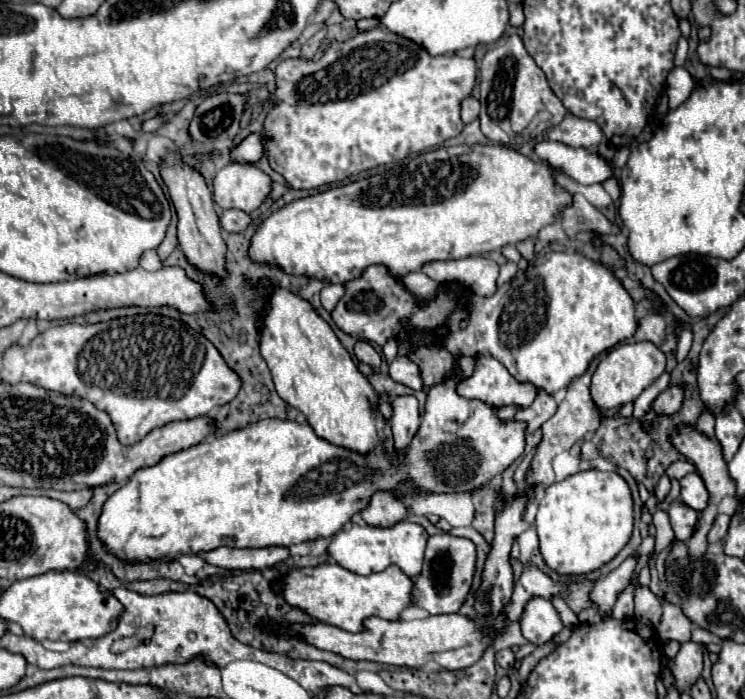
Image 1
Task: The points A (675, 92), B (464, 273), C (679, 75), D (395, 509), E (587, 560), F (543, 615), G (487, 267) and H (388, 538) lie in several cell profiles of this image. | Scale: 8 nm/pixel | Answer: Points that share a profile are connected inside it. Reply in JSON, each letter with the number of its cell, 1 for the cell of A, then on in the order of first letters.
{"A":1,"B":2,"C":1,"D":3,"E":4,"F":5,"G":2,"H":6}

